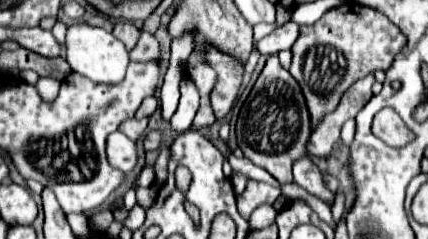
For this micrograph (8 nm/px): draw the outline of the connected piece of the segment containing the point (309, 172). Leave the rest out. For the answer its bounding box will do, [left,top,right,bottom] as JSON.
[293,157,333,205]

